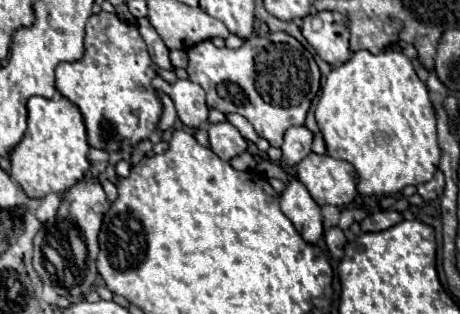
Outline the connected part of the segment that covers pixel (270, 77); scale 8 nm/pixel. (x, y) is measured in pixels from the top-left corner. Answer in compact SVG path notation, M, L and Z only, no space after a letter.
M270 33L268 37L256 35L246 39L240 49L216 47L212 41L202 41L188 49L188 57L190 63L186 71L190 75L190 81L204 87L208 95L208 105L222 113L240 113L254 125L258 137L264 137L274 147L282 145L282 137L288 127L304 125L312 99L320 89L320 69L312 53L288 33Z

